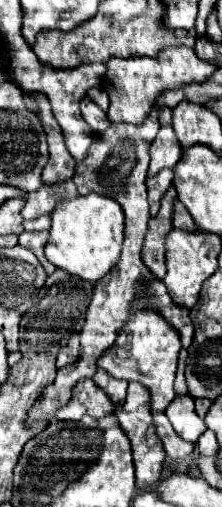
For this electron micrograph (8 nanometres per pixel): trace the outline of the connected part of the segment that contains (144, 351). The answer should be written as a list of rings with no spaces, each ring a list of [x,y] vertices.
[[[141,310],[123,324],[123,328],[117,334],[115,344],[97,362],[97,366],[103,368],[105,372],[109,372],[111,376],[123,378],[123,380],[137,380],[149,388],[151,414],[153,414],[153,420],[157,424],[157,436],[161,438],[169,458],[185,458],[195,450],[195,444],[185,442],[183,438],[179,438],[179,434],[175,434],[165,412],[161,410],[161,408],[167,408],[171,404],[171,398],[175,398],[173,380],[175,380],[179,350],[181,350],[179,332],[169,322],[165,322],[165,318],[159,316],[157,312]]]

